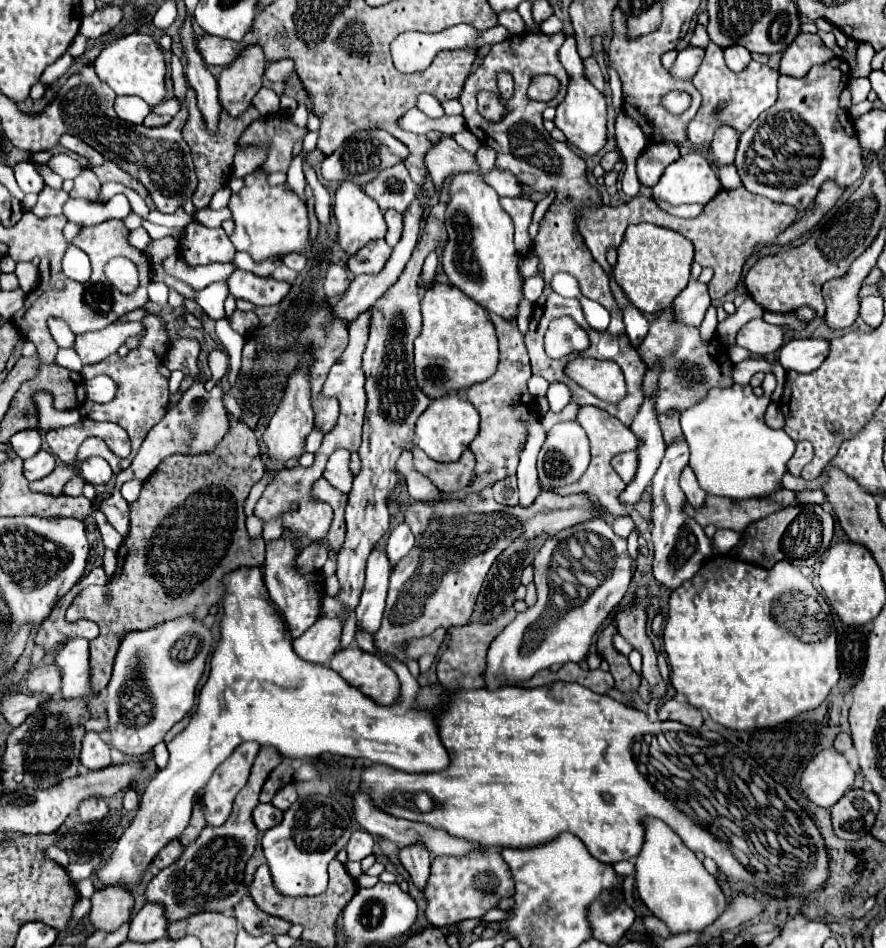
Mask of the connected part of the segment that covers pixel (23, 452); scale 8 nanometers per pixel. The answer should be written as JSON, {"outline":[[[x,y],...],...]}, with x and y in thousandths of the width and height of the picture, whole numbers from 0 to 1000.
{"outline":[[[28,453],[28,455],[21,455],[19,459],[15,459],[15,463],[10,463],[17,478],[24,482],[24,484],[33,484],[37,482],[44,474],[46,474],[46,459],[42,453]]]}

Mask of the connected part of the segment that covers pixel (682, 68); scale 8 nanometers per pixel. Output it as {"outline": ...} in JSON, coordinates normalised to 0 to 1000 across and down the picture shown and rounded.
{"outline":[[[773,50],[771,54],[766,54],[760,71],[755,73],[755,79],[760,83],[769,83],[769,85],[780,85],[782,79],[787,77],[787,71],[793,64],[796,54],[789,50]]]}

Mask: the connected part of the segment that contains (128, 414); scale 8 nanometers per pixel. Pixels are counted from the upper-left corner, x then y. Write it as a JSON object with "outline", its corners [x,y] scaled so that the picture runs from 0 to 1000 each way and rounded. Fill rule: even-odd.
{"outline":[[[170,330],[159,341],[164,341],[164,353],[159,355],[157,366],[152,370],[146,370],[141,377],[125,374],[114,383],[96,385],[91,389],[91,396],[96,401],[104,400],[109,396],[123,396],[132,404],[132,417],[128,423],[119,425],[119,427],[96,425],[89,429],[91,440],[100,440],[105,444],[125,444],[125,446],[137,448],[146,457],[146,463],[150,467],[150,478],[155,478],[164,459],[186,438],[188,427],[191,427],[188,400],[177,389],[184,383],[184,377],[188,372],[188,364],[191,364],[188,347],[184,345],[184,339]]]}

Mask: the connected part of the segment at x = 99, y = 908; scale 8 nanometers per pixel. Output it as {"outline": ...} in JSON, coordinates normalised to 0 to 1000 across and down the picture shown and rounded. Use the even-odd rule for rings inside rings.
{"outline":[[[114,936],[114,938],[109,938],[105,942],[103,955],[105,955],[105,959],[100,963],[100,969],[103,969],[105,978],[107,980],[116,980],[116,982],[130,982],[141,972],[146,972],[150,955],[152,955],[152,946],[150,946],[150,942],[143,936]]]}

